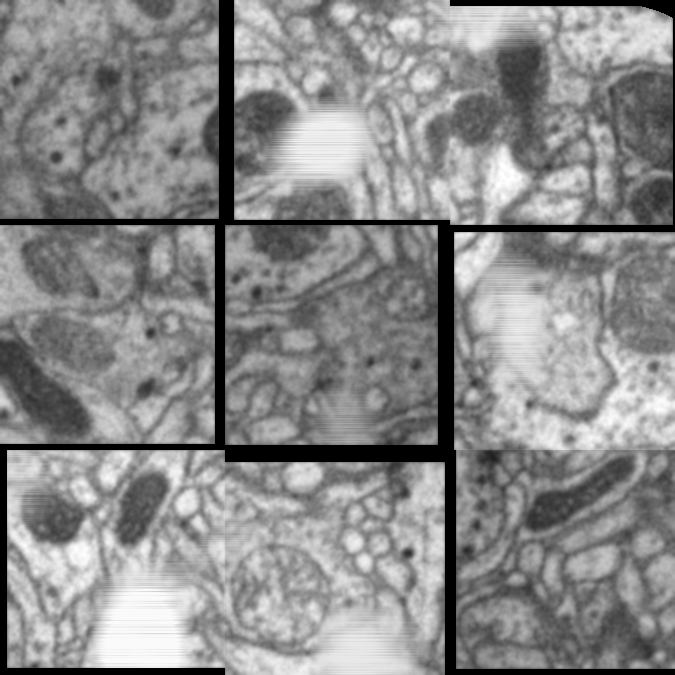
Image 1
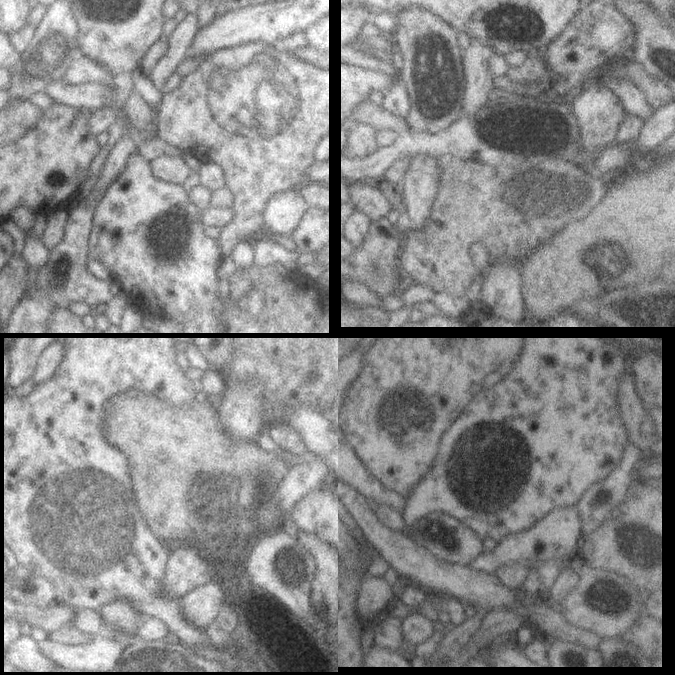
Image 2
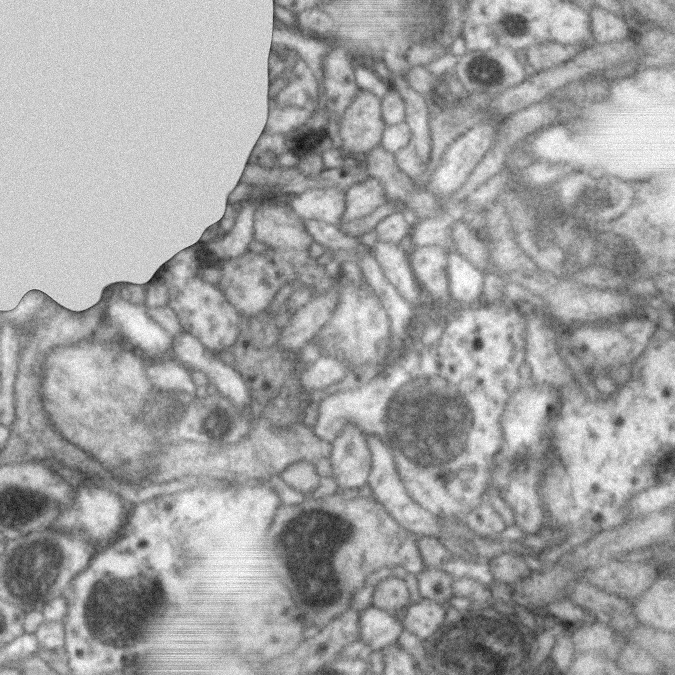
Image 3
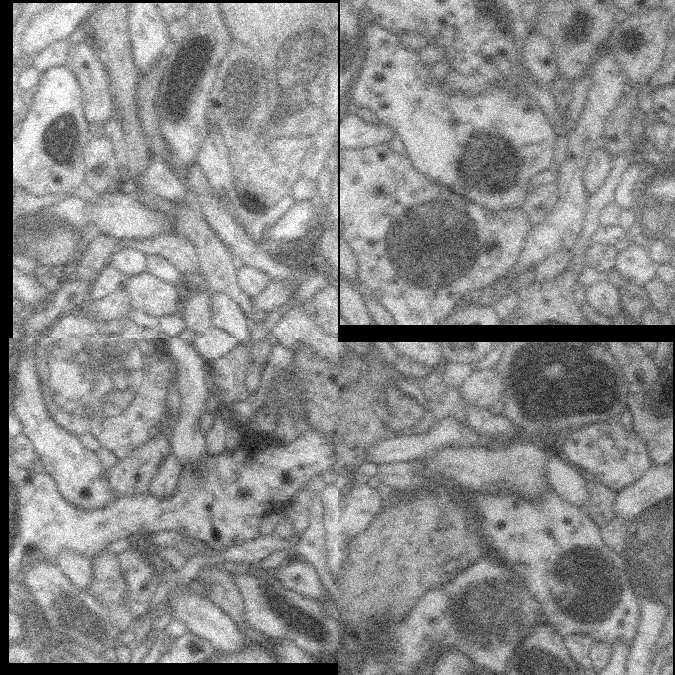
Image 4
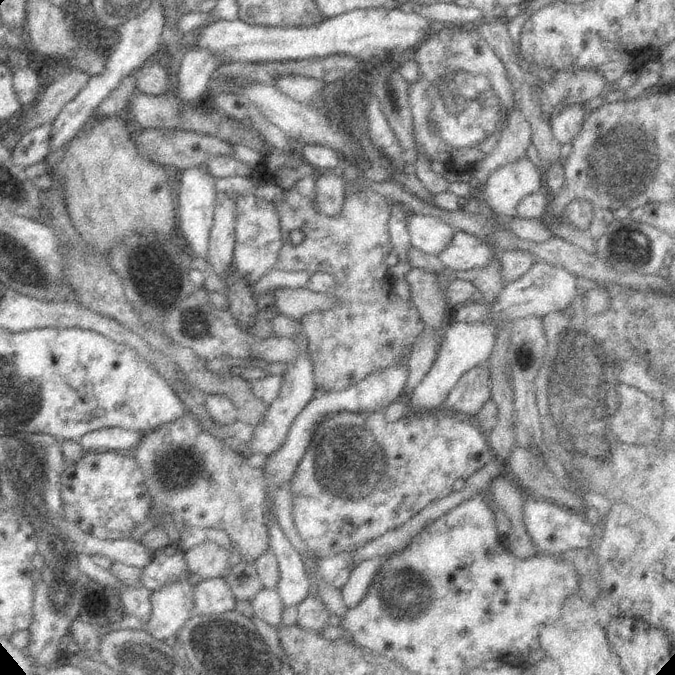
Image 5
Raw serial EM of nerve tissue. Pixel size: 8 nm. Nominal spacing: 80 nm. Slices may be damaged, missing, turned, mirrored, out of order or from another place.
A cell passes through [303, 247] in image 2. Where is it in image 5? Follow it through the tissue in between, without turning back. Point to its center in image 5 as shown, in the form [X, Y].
[466, 251]

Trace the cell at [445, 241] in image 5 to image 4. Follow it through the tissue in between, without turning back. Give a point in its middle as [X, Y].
[214, 338]

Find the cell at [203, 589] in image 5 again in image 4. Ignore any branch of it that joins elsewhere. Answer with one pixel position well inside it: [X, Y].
[633, 264]

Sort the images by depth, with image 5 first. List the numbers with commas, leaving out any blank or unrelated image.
5, 3, 4, 1, 2

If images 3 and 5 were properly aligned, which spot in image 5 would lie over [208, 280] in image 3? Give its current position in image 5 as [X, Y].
[281, 207]

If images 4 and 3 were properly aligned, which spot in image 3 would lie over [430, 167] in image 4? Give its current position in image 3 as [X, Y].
[503, 412]

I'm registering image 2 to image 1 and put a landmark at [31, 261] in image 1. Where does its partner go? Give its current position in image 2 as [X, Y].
[633, 246]

